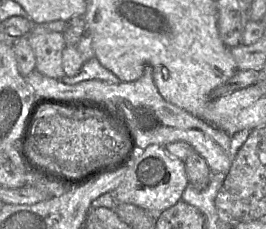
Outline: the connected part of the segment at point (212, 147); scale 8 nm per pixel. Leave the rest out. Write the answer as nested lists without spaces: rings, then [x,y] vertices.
[[[35,69],[25,77],[25,80],[37,99],[45,97],[74,103],[93,103],[121,113],[135,134],[139,151],[152,144],[165,147],[169,143],[183,141],[189,143],[206,160],[212,172],[225,175],[230,170],[237,151],[233,149],[231,136],[202,118],[166,101],[158,92],[151,75],[118,84],[87,80],[70,85],[62,80],[47,77]]]

